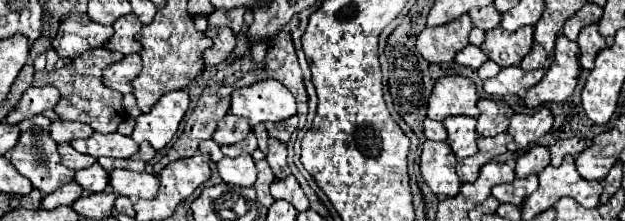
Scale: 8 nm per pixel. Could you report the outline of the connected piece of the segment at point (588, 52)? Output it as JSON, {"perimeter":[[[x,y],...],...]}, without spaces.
{"perimeter":[[[591,23],[591,25],[583,27],[577,43],[581,47],[581,67],[591,69],[595,55],[605,47],[605,37],[597,31],[597,23]]]}

